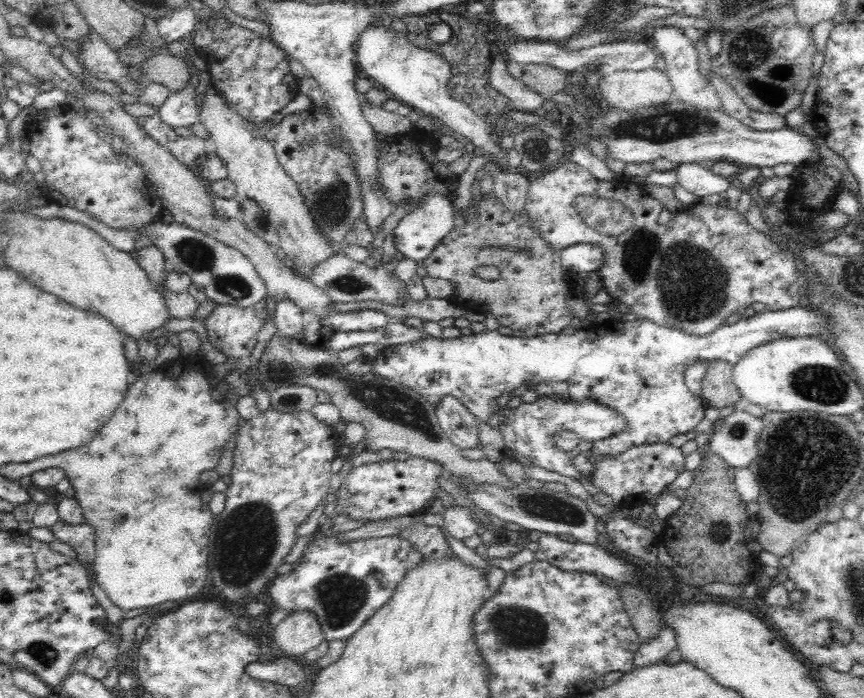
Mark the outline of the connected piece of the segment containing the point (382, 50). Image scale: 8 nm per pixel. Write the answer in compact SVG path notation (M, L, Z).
M381 19L370 23L358 37L355 61L360 74L422 115L438 118L450 131L464 136L469 142L469 149L480 155L488 154L489 160L495 161L491 156L496 156L502 150L498 141L492 140L490 133L486 131L485 117L478 116L468 105L454 100L448 94L450 66L446 64L446 60L438 58L430 50L414 46L414 42L408 40L408 35L397 32L392 27L388 29L380 21Z

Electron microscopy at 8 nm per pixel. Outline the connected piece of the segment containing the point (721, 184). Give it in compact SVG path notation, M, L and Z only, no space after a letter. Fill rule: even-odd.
M679 164L674 170L677 183L700 199L709 194L720 194L730 188L732 182L724 176L714 174L699 164Z

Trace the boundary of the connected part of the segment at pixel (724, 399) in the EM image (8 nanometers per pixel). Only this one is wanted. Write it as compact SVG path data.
M710 361L701 382L703 400L717 409L735 406L741 394L733 381L733 364L726 361Z

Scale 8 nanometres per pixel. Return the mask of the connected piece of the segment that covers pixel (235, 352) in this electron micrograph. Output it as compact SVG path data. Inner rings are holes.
M217 305L204 319L208 341L222 351L227 358L244 358L257 343L262 327L254 307Z

